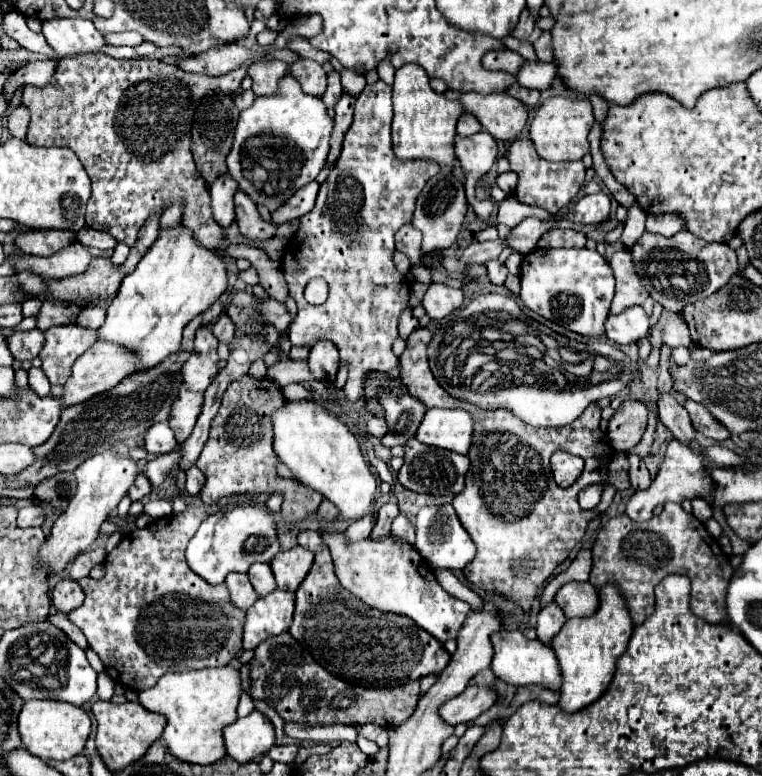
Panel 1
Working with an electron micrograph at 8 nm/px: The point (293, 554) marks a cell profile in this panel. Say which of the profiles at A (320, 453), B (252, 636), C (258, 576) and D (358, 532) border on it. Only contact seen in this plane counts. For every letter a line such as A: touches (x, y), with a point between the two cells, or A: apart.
A: apart
B: touches (285, 590)
C: touches (273, 574)
D: apart

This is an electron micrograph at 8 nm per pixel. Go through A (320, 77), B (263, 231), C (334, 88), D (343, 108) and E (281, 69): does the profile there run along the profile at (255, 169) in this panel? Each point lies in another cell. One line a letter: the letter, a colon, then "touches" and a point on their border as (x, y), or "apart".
A: touches (302, 87)
B: touches (248, 196)
C: touches (323, 103)
D: touches (329, 141)
E: touches (278, 88)

